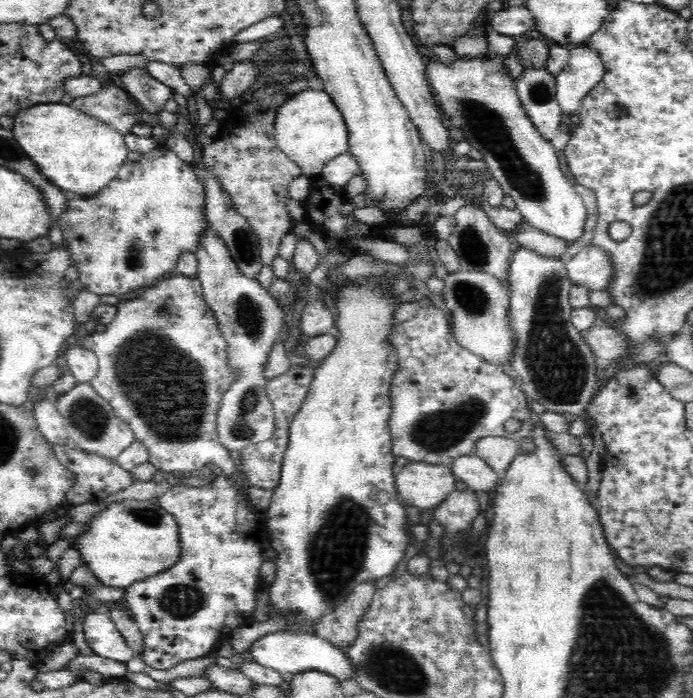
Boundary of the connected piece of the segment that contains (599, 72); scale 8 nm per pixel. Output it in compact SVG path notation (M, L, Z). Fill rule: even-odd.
M578 44L569 54L566 65L555 76L555 97L561 111L575 120L582 99L603 79L605 70L600 53L588 45Z

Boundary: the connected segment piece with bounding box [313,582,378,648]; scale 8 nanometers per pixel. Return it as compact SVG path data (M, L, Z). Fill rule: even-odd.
M375 582L358 585L347 597L342 606L329 608L334 610L321 616L313 626L315 634L337 647L352 644L358 636L358 622L362 614L368 611L374 593L378 589Z

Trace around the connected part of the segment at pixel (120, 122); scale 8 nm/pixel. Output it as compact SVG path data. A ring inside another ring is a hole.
M114 79L104 83L96 94L75 98L68 103L72 108L112 125L123 135L147 120L138 102Z

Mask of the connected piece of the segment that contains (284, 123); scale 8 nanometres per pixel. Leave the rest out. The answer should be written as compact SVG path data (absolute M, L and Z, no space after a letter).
M308 88L292 95L292 98L288 98L275 114L274 138L281 152L295 162L311 181L321 178L324 165L328 161L349 152L348 127L345 126L344 117L341 116L341 112L333 105L333 100L323 90Z

